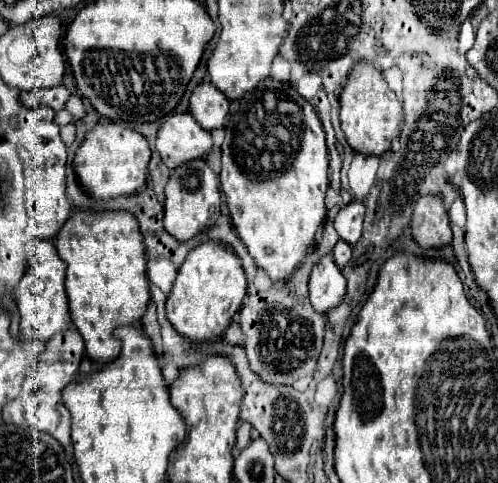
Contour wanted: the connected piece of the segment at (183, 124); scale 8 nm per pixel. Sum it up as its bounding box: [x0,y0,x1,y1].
[156,112,214,168]

